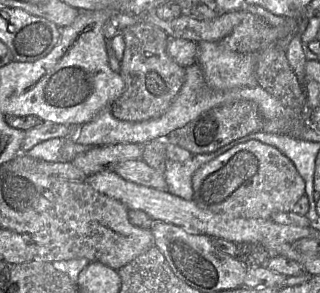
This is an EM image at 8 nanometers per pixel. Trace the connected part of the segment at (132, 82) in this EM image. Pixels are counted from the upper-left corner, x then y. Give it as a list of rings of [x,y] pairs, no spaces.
[[[145,20],[121,30],[125,48],[120,61],[120,75],[125,87],[110,104],[112,115],[131,122],[156,119],[164,114],[177,97],[184,79],[185,68],[178,65],[167,53],[169,36],[158,26]]]

